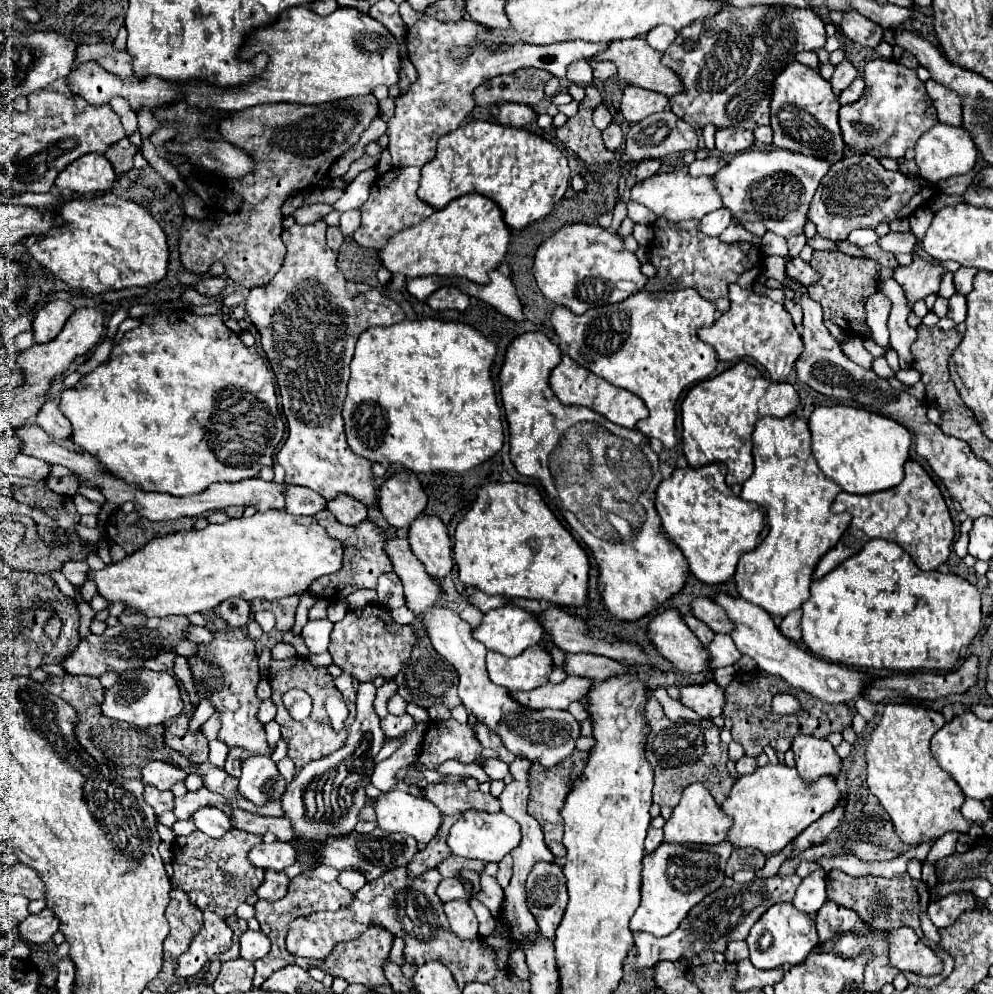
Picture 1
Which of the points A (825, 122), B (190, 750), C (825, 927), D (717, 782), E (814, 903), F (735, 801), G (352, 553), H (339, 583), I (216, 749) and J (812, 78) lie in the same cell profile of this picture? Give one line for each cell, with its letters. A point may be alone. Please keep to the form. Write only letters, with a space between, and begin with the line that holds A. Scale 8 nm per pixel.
A J
B
C
D
E
F
G H
I

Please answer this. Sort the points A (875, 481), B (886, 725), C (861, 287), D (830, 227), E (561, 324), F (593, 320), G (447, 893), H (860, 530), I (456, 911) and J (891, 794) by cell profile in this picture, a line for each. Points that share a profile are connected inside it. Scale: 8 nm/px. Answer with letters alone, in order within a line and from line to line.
A
B J
C
D
E F
G
H
I

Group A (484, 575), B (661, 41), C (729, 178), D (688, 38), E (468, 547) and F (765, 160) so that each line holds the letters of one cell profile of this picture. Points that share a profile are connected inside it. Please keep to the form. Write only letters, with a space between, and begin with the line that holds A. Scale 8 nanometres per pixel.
A E
B
C F
D

